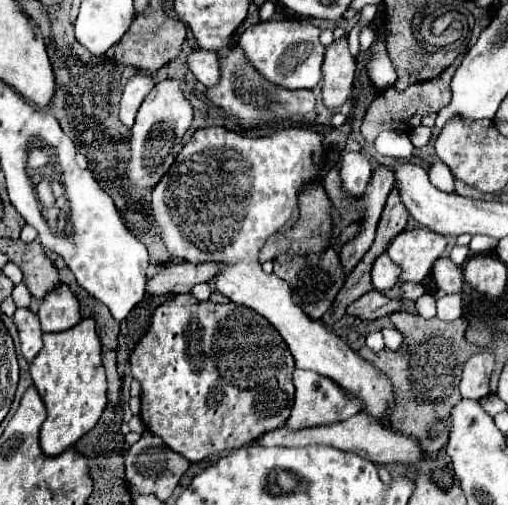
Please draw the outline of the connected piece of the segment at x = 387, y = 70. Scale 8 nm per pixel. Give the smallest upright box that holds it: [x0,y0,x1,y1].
[367,42,397,90]

